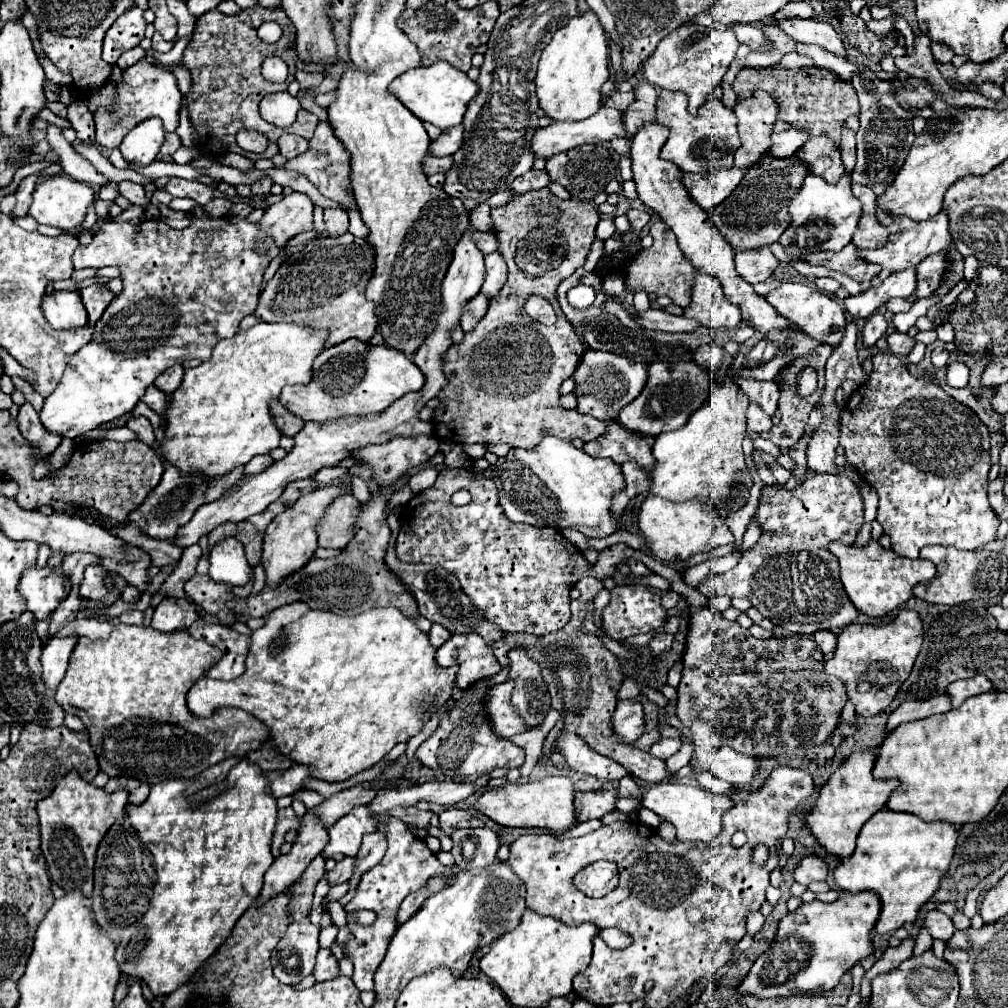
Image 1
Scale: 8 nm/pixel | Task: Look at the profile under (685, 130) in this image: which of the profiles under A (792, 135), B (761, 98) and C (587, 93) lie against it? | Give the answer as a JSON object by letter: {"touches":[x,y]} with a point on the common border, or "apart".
{"A":"apart","B":{"touches":[738,135]},"C":"apart"}

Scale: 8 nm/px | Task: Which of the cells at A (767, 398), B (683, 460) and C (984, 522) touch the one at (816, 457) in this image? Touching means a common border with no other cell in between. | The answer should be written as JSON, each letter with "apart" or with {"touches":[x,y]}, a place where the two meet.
{"A":"apart","B":"apart","C":{"touches":[839,430]}}

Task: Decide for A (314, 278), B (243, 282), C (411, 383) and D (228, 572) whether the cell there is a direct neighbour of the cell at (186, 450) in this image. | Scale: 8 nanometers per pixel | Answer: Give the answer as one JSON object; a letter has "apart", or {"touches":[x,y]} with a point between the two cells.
{"A":{"touches":[302,324]},"B":{"touches":[217,341]},"C":{"touches":[311,376]},"D":"apart"}

